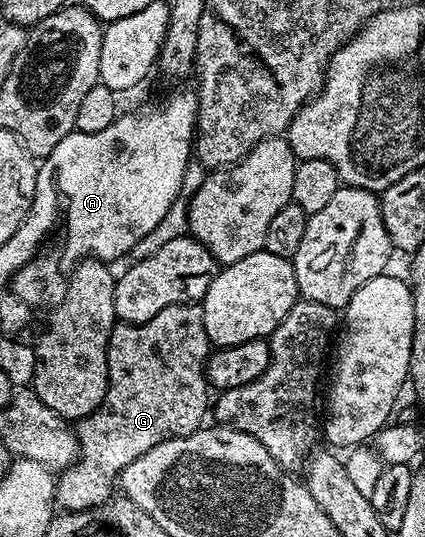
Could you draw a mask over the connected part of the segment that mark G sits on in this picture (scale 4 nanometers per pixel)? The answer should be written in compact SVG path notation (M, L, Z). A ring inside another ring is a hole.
M199 302L175 303L145 323L117 322L112 328L108 342L106 397L102 405L94 409L94 413L75 424L80 460L59 472L56 479L55 502L65 512L85 511L87 507L107 503L113 498L120 471L126 469L130 461L138 461L142 453L154 449L154 445L162 441L194 433L205 422L204 414L210 411L210 384L206 374L210 344L206 337L206 325L202 321L203 312L204 308Z

